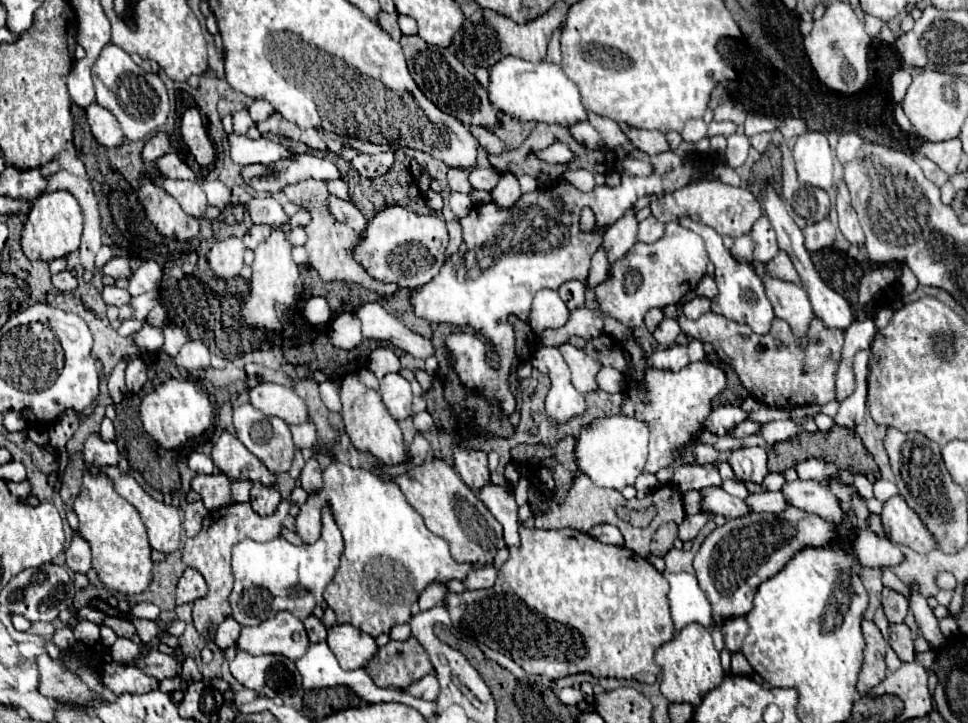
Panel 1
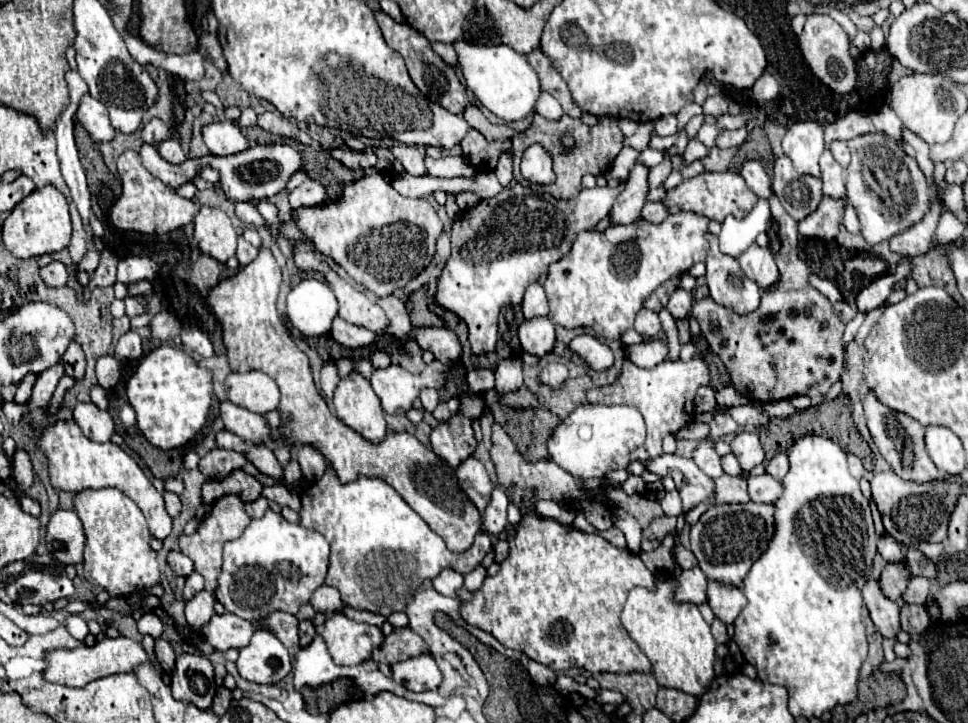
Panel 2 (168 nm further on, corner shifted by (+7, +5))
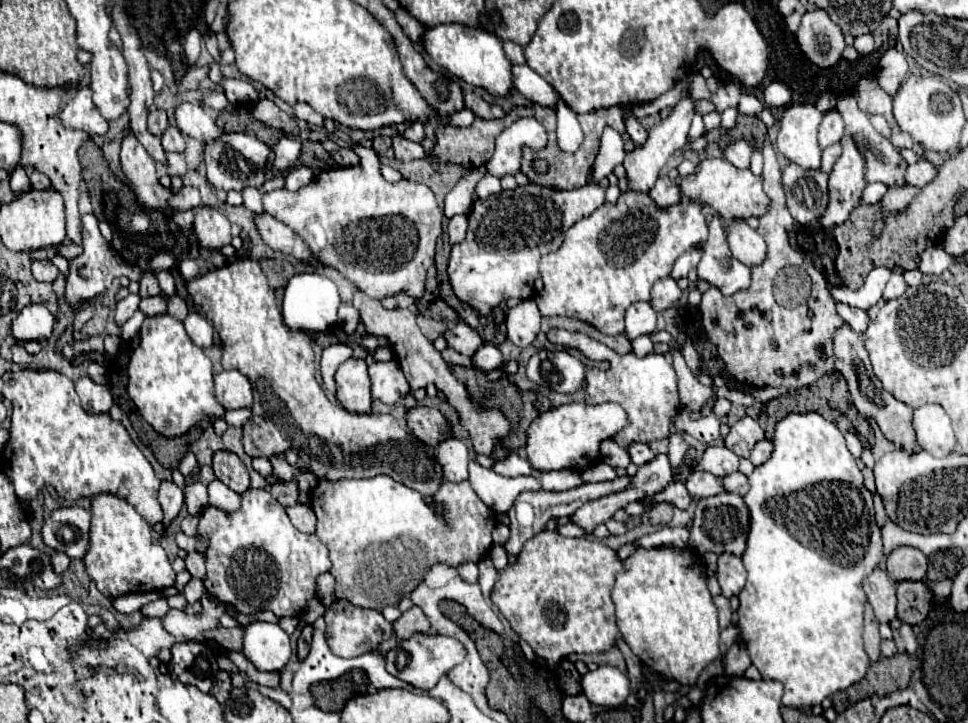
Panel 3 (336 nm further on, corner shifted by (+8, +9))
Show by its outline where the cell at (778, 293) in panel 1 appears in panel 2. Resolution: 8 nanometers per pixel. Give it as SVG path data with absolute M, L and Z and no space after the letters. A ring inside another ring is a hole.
M753 244L737 258L737 262L741 264L741 270L745 272L745 276L751 278L753 282L757 282L757 286L763 292L777 286L781 274L779 274L779 268L777 268L769 248L761 248L761 246Z

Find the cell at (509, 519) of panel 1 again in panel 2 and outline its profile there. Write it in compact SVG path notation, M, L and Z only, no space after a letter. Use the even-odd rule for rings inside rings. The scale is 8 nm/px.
M467 458L457 468L457 478L459 478L465 494L473 500L473 504L479 508L479 512L483 512L489 506L491 494L493 494L493 482L489 480L485 466L475 458Z

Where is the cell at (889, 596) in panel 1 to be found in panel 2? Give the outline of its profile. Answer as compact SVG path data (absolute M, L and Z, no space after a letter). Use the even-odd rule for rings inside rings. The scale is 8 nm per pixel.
M887 564L881 572L881 578L879 578L879 586L881 586L881 592L889 598L889 600L897 600L907 584L909 584L909 578L911 578L911 572L909 572L909 566L903 566L903 564Z

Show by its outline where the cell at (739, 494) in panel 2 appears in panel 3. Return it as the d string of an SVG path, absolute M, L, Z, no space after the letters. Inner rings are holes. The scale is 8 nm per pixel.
M692 472L690 478L684 482L684 486L690 492L690 496L696 498L708 498L724 492L720 482L716 482L716 476L712 476L710 472Z

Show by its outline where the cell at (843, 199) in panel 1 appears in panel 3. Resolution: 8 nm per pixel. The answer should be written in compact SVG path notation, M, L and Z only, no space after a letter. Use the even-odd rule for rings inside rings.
M832 108L832 110L826 110L824 112L824 120L820 124L820 132L818 132L818 142L822 148L834 144L834 142L840 142L840 138L844 136L844 120L842 120L842 114Z

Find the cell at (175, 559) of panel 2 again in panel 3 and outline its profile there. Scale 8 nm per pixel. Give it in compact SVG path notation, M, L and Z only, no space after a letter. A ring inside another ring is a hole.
M164 480L160 486L160 506L164 510L164 526L168 526L184 506L184 494L172 480Z

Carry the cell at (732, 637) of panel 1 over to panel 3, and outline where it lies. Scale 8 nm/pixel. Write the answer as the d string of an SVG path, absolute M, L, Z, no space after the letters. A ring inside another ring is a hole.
M720 554L718 558L718 582L722 586L722 594L726 598L732 598L734 594L738 594L744 588L746 582L746 570L742 566L742 558L734 556L734 554Z

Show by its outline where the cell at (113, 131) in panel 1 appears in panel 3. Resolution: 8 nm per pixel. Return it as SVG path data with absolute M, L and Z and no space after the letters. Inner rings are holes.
M82 86L78 94L58 112L58 120L62 126L82 130L90 136L104 136L108 132L108 122L96 110L92 102L92 90L88 86Z

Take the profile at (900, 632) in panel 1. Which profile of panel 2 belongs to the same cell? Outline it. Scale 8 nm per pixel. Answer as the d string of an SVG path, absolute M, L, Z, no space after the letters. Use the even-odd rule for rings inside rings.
M867 582L863 588L863 600L871 614L871 620L875 628L881 632L883 638L895 638L900 626L900 608L881 594L881 588L877 582Z

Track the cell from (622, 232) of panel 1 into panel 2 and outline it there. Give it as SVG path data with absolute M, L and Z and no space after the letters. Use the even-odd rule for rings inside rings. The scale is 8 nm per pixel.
M635 164L631 170L625 190L617 196L613 208L611 208L611 222L609 226L625 226L633 224L641 216L641 208L645 204L647 196L647 168L643 164Z

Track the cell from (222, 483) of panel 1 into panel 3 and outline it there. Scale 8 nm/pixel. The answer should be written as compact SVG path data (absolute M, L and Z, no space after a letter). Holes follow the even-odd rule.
M238 260L228 266L210 270L204 276L196 276L188 282L188 292L198 310L206 312L208 320L212 320L214 328L220 334L222 368L240 370L252 384L252 418L242 426L242 444L248 456L272 458L284 454L286 450L296 450L300 462L308 466L318 478L340 480L386 474L414 490L420 490L426 498L430 498L438 490L442 474L440 464L432 454L432 446L424 444L414 434L398 426L398 422L390 414L354 414L340 404L332 404L326 398L324 390L314 378L314 352L310 336L302 330L288 330L288 326L284 326L274 290L268 286L266 274L256 260Z

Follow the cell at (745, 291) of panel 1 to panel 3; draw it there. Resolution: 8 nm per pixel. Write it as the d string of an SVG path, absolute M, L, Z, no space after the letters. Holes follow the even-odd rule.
M718 216L708 224L708 240L704 244L704 256L698 264L698 278L716 286L722 294L734 294L748 288L750 268L732 256L726 244L726 234Z

